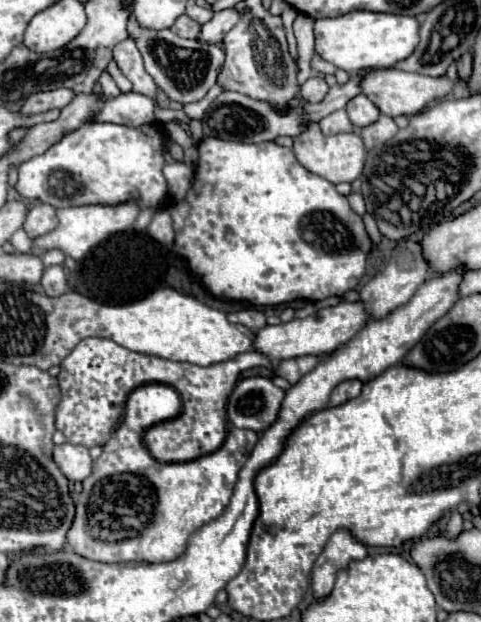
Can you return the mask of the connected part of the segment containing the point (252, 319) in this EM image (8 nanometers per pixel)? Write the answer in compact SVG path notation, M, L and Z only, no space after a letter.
M255 308L232 311L232 313L228 313L228 317L230 317L230 321L240 323L240 325L246 325L248 329L254 329L254 331L266 327L266 317L264 317L264 313Z

